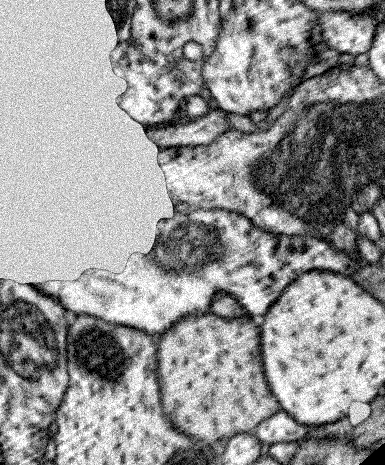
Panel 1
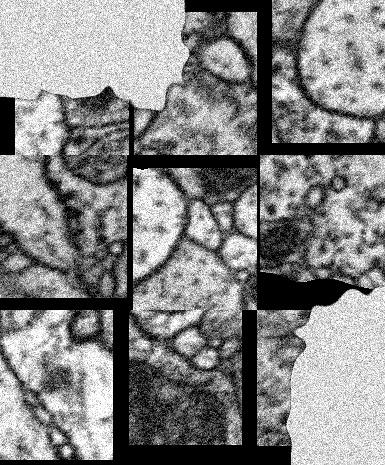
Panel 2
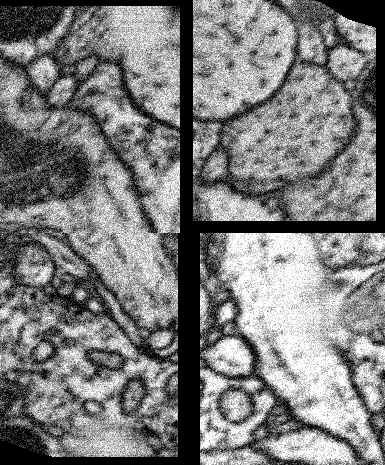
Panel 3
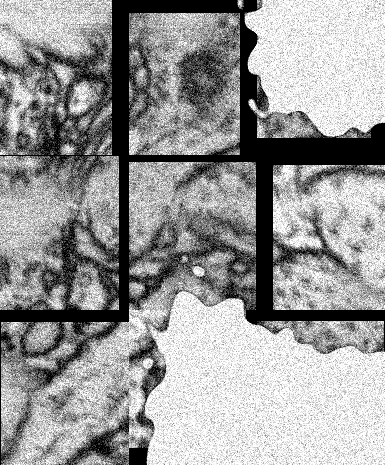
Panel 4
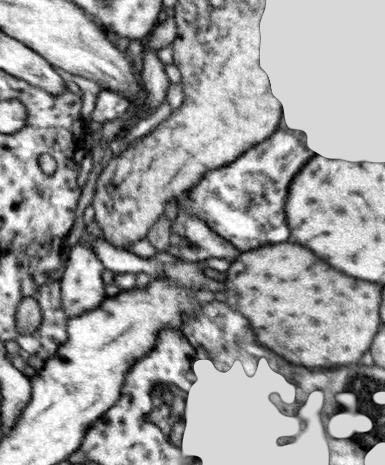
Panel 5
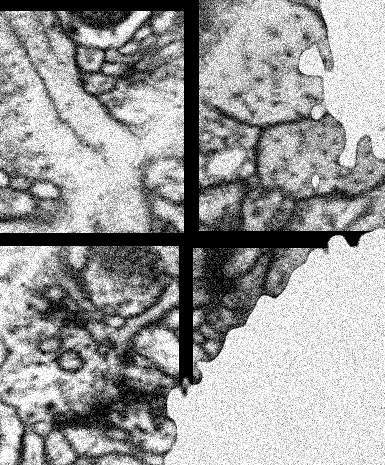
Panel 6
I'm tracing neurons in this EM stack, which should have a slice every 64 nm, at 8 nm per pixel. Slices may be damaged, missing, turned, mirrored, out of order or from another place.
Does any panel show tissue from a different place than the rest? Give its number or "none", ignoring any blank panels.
none

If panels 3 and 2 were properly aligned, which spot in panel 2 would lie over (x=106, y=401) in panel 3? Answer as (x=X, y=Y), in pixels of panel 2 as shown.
(x=373, y=242)

